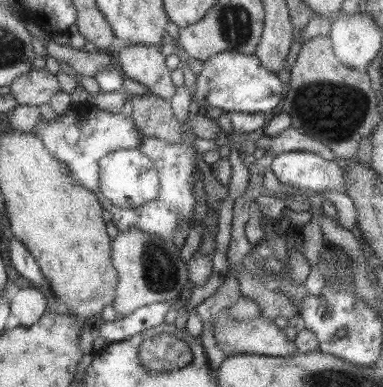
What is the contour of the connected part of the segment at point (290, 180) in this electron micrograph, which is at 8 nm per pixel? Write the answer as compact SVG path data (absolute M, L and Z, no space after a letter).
M306 151L276 155L269 166L282 184L301 190L303 194L336 190L344 192L344 175L338 160L327 161Z

